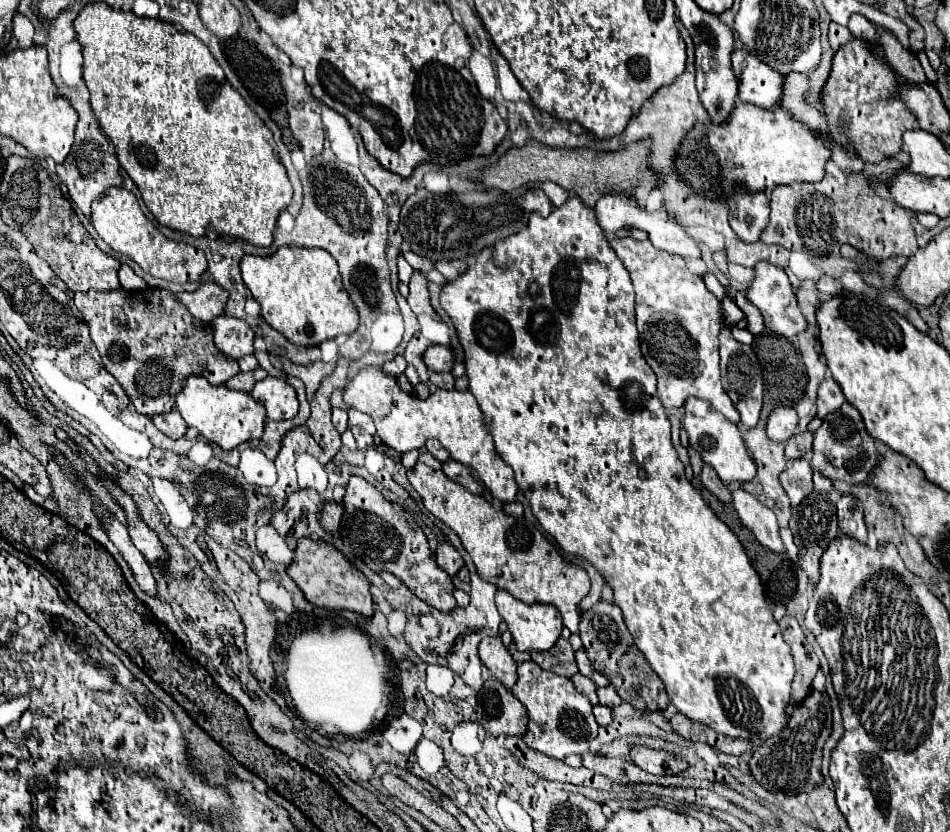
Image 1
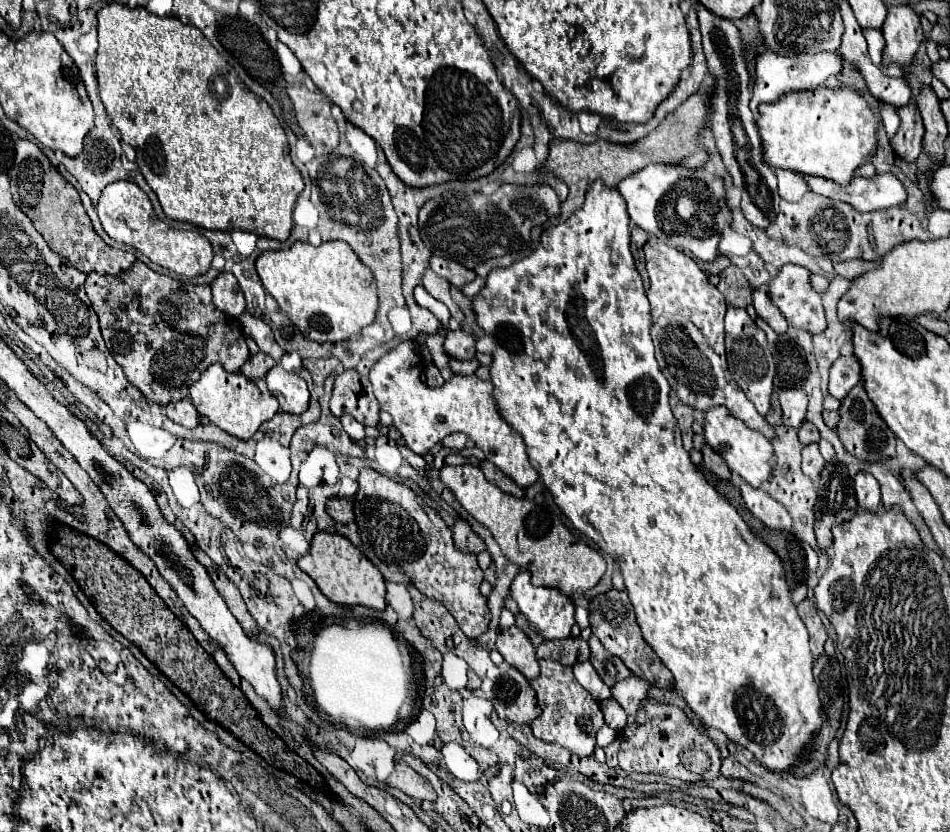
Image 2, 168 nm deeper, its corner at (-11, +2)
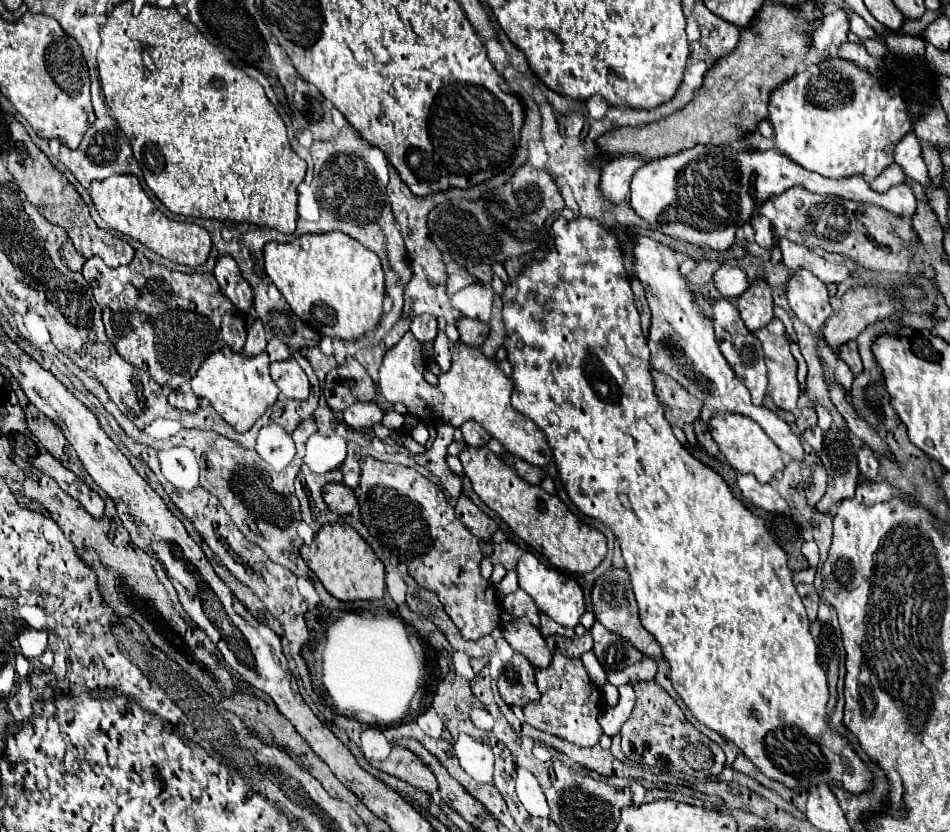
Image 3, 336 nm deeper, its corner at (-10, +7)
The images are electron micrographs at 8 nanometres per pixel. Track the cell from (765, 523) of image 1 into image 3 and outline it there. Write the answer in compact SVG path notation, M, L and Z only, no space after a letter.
M740 475L738 477L738 487L742 495L756 507L770 511L770 513L788 513L788 503L784 497L770 485L758 483L752 475Z

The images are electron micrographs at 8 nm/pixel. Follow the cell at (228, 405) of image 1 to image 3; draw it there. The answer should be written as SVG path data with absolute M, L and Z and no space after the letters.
M272 337L268 341L268 347L264 353L260 353L258 357L244 357L242 353L232 353L228 349L224 351L216 351L216 355L208 357L200 371L192 377L192 391L198 397L204 397L212 403L212 407L216 409L216 413L228 421L228 425L232 425L238 433L246 433L256 419L276 403L278 399L278 387L272 383L268 367L272 361L282 361L290 357L290 349L286 343L282 343L280 339Z

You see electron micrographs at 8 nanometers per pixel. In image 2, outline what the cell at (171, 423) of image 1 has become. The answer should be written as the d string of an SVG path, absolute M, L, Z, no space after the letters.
M183 398L179 402L171 402L167 406L167 416L185 428L195 428L199 424L199 414L189 398Z

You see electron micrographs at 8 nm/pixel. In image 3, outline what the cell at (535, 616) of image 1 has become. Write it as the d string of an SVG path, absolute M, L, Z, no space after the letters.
M526 551L520 557L520 561L516 565L516 571L518 571L518 585L520 585L520 589L524 589L532 597L532 601L538 607L540 613L548 615L550 619L554 619L562 627L572 627L574 629L578 625L578 619L584 613L584 595L582 595L582 589L574 581L572 575L566 575L566 573L562 573L558 569L548 567L546 563L542 563L530 551Z

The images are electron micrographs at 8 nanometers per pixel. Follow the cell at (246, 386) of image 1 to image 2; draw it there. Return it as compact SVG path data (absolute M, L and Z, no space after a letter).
M259 352L259 354L251 356L251 358L243 364L241 372L243 372L247 378L251 378L251 380L259 380L259 378L263 378L273 366L275 366L275 360L273 360L269 354Z

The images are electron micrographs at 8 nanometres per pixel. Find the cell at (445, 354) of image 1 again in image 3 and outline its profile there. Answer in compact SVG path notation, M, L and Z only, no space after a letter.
M468 317L458 319L456 327L460 333L460 341L464 345L470 345L470 347L480 347L486 341L488 331L490 331L488 323L482 323L478 319L468 319Z

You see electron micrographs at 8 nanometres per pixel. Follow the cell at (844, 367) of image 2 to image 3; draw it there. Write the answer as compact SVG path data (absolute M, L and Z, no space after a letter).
M856 341L844 343L844 347L840 347L840 351L838 351L838 359L842 359L842 361L850 367L852 375L860 375L860 371L862 371L862 361L860 361L860 355L858 355Z

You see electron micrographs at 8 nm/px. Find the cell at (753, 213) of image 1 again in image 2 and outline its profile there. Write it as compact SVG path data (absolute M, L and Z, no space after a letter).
M699 4L699 24L703 36L703 50L707 56L709 72L715 76L715 96L711 100L711 130L717 140L717 150L733 178L733 184L741 190L741 210L745 218L765 230L779 212L779 194L777 194L777 176L773 168L761 160L761 136L757 136L757 122L749 110L751 90L749 90L749 72L745 58L741 56L741 34L731 20L721 20L713 12L707 12Z

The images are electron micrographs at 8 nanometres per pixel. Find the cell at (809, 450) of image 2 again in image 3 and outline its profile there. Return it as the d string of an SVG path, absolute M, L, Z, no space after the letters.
M814 427L814 429L808 429L808 431L802 433L804 441L810 443L810 447L812 447L816 453L822 451L822 435L824 435L824 433L822 433L820 427Z

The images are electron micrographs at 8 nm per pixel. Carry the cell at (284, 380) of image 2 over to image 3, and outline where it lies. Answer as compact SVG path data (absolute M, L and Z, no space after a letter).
M286 359L286 361L278 361L270 365L270 375L272 381L278 385L280 393L288 399L298 399L298 401L306 401L308 393L310 393L310 385L308 385L308 377L302 371L302 367L296 363L296 359Z

